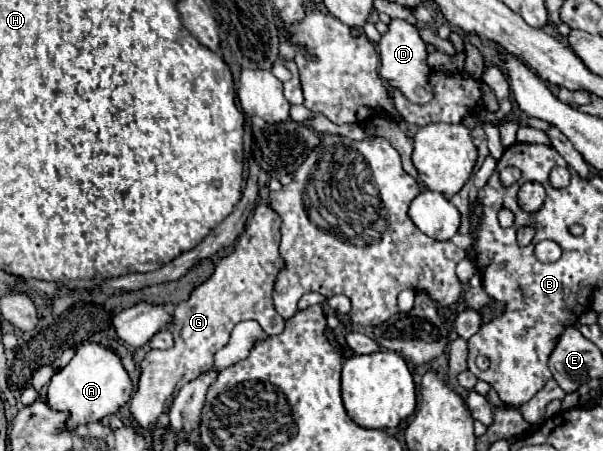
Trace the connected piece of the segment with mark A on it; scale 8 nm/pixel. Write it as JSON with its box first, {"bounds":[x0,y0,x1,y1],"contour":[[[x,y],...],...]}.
{"bounds":[46,342,134,430],"contour":[[[86,342],[86,344],[80,344],[76,348],[74,358],[52,376],[52,380],[48,384],[48,392],[46,392],[48,394],[46,402],[54,410],[70,412],[68,428],[72,430],[78,424],[98,422],[106,414],[118,412],[118,408],[130,400],[132,388],[134,388],[132,380],[130,380],[128,372],[124,370],[122,360],[114,352],[114,348],[100,346],[96,342]]]}

